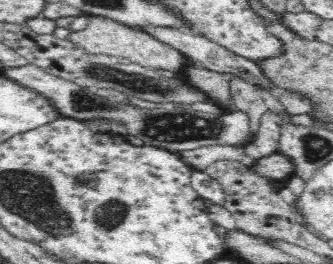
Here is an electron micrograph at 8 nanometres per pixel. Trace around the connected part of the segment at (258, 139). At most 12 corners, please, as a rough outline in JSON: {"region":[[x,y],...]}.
{"region":[[267,110],[245,155],[258,160],[278,151],[281,114]]}

